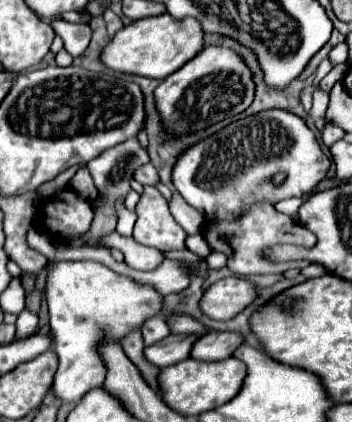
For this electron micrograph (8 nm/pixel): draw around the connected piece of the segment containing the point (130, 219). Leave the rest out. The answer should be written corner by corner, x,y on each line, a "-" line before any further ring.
121,204
121,216
119,216
119,222
117,222
117,232
119,232
121,236
131,236
135,218
137,218
137,214
135,214
135,212
129,212
129,210
125,208
125,204

